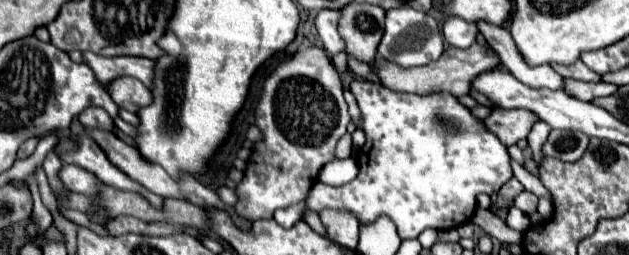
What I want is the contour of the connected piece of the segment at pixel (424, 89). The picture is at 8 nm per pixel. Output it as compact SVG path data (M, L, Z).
M474 42L472 48L468 48L468 50L456 50L456 48L450 46L448 50L444 50L444 54L438 60L430 62L428 66L400 68L400 66L392 66L390 62L384 62L382 58L376 58L372 70L380 76L384 86L398 90L398 92L430 94L430 92L442 92L442 90L436 90L436 86L444 86L444 92L450 92L454 96L462 96L462 94L468 94L470 84L476 76L480 76L482 72L488 72L488 70L496 70L500 66L502 66L502 62L500 62L496 50L490 44Z

